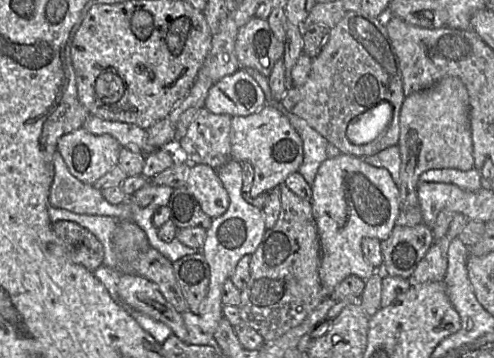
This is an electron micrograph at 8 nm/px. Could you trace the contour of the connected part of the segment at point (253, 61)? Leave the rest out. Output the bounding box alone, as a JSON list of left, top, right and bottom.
[235,17,284,77]

